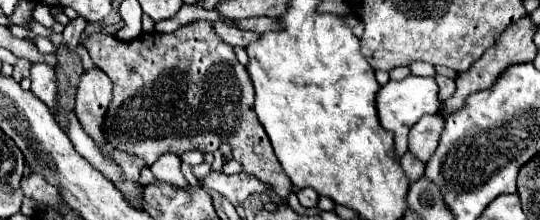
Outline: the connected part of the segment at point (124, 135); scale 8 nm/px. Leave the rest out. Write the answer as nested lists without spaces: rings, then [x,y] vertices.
[[[194,21],[176,29],[174,33],[144,33],[144,37],[132,41],[120,41],[114,35],[94,33],[86,41],[86,49],[92,61],[114,83],[114,97],[102,125],[104,141],[108,145],[122,153],[142,157],[146,165],[152,165],[164,153],[182,155],[190,149],[214,153],[220,143],[228,143],[232,147],[234,159],[242,165],[244,173],[254,175],[262,183],[270,183],[282,199],[288,199],[294,185],[284,173],[278,157],[274,155],[270,139],[254,113],[254,87],[248,71],[238,63],[232,47],[228,47],[228,43],[224,43],[214,33],[210,21]]]

